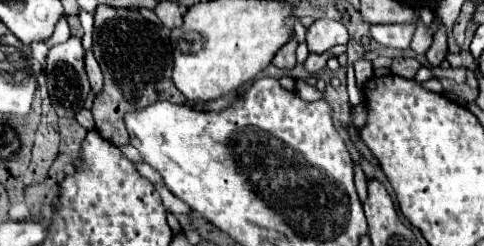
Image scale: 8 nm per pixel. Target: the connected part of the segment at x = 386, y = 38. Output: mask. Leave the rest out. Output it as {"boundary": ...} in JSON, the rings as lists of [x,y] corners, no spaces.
{"boundary":[[[390,23],[390,25],[372,25],[370,33],[372,39],[384,47],[394,49],[408,49],[414,37],[416,25],[414,23]]]}

